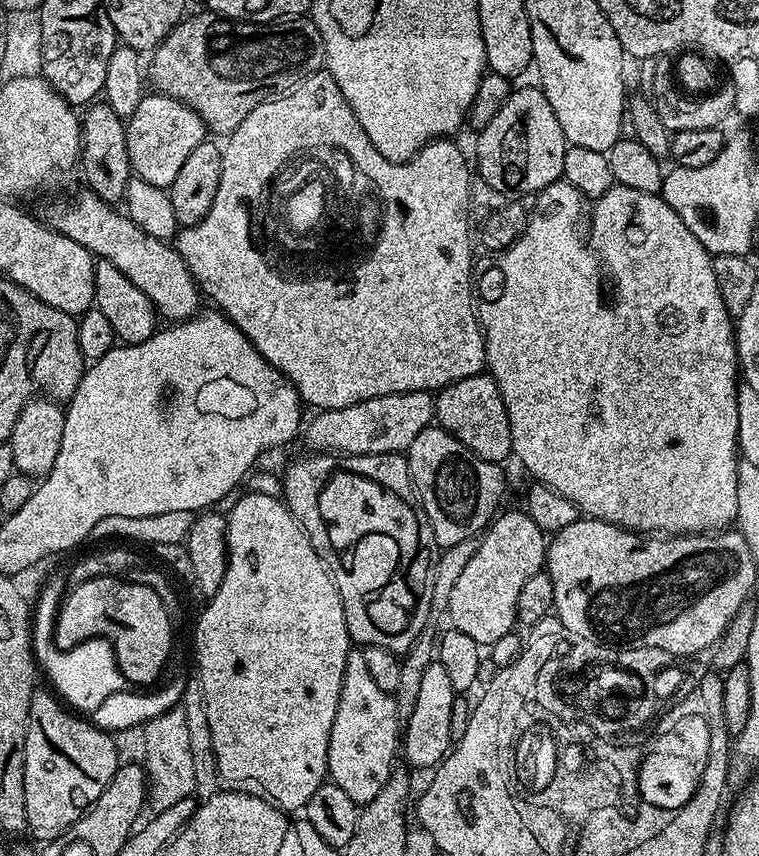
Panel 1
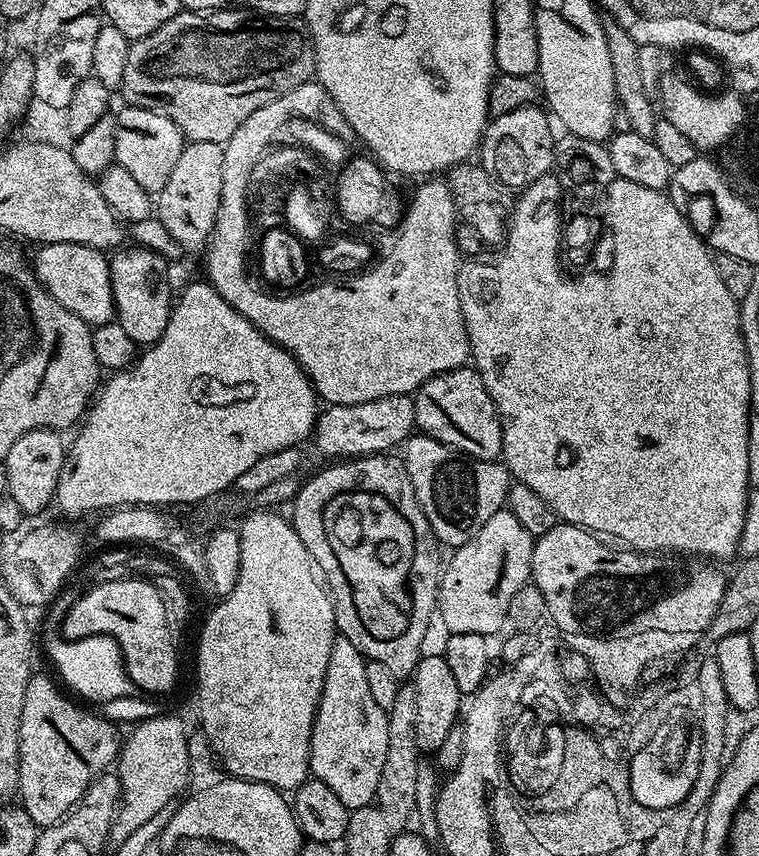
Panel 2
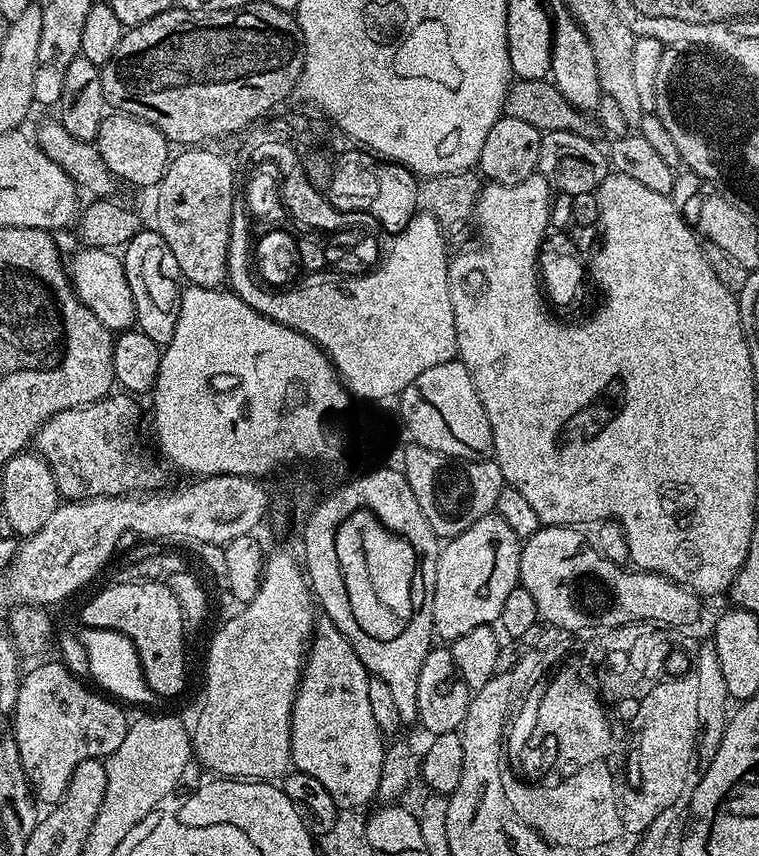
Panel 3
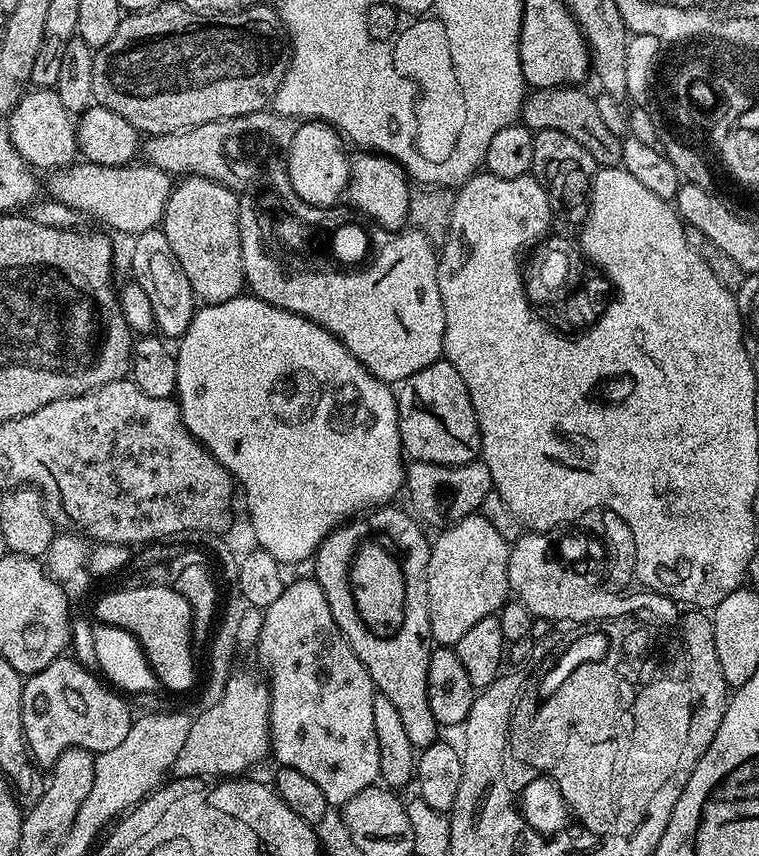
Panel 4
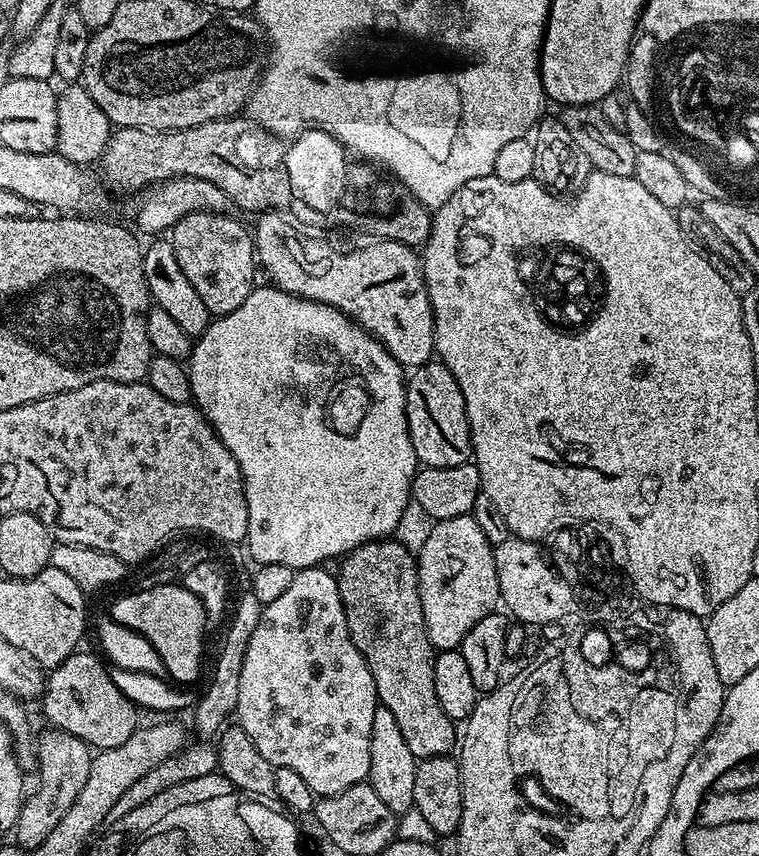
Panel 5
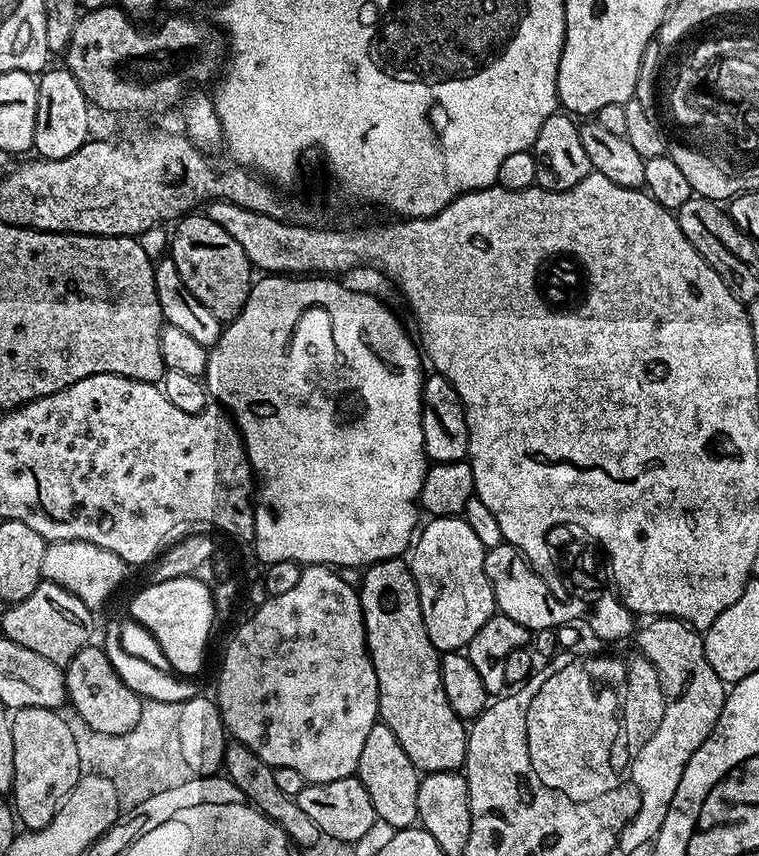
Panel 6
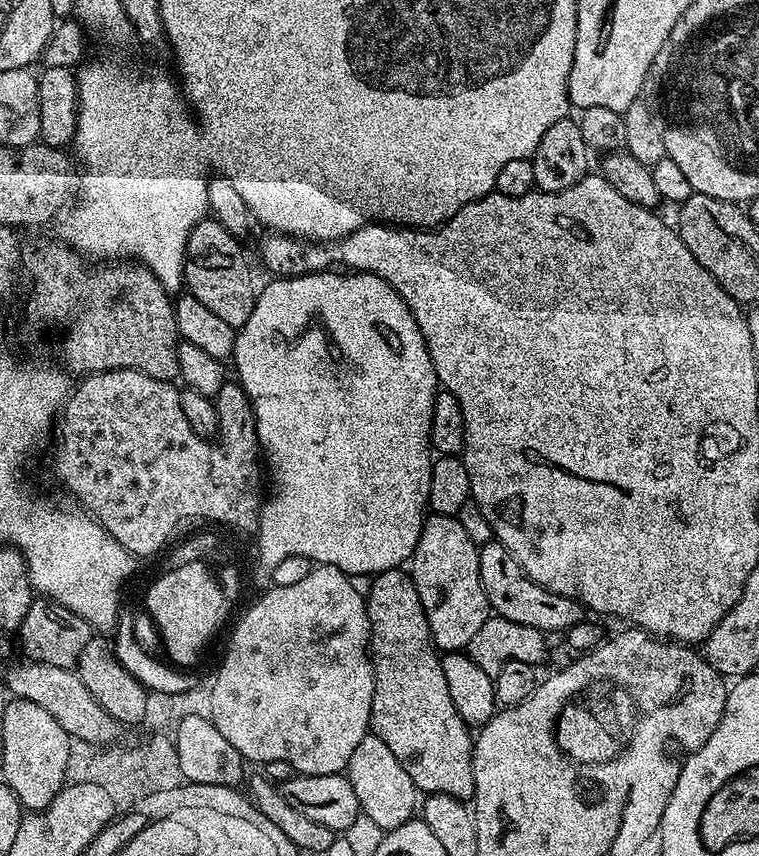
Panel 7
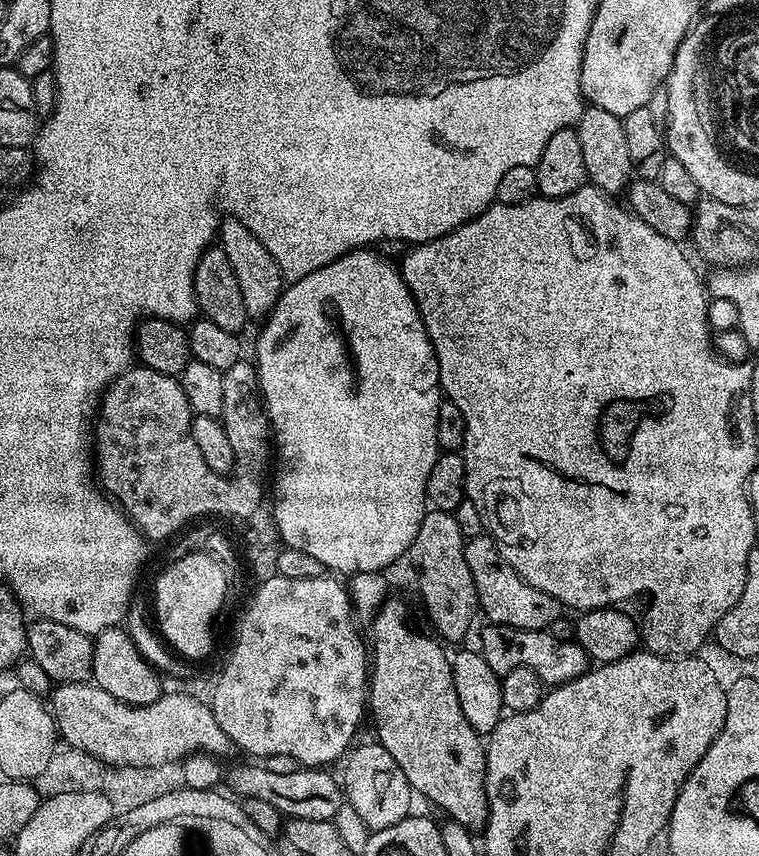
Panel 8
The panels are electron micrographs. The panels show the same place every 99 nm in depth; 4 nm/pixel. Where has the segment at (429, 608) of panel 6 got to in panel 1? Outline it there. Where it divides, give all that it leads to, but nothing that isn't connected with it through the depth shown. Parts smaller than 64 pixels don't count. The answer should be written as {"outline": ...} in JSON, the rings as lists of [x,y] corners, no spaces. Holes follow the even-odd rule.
{"outline":[[[527,511],[504,512],[493,519],[486,531],[479,537],[474,558],[466,562],[458,582],[454,582],[454,590],[450,590],[450,602],[446,609],[451,627],[462,630],[462,634],[470,634],[474,642],[482,646],[491,646],[502,638],[502,634],[513,631],[517,627],[516,607],[518,594],[522,586],[533,576],[538,574],[546,564],[546,534],[538,526],[534,526],[534,518],[530,518]]]}

